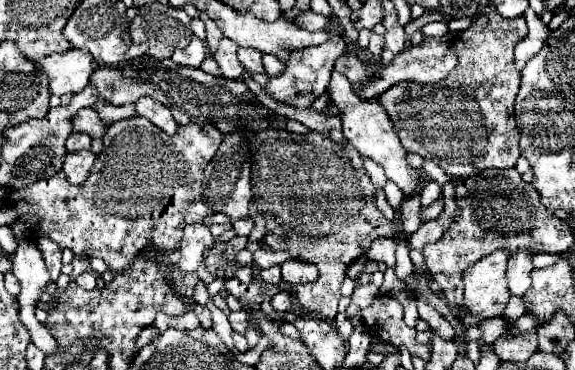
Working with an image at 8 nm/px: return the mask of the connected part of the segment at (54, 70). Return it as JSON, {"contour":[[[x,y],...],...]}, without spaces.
{"contour":[[[67,50],[41,60],[39,70],[49,78],[49,92],[63,96],[81,92],[89,84],[95,64],[93,58],[85,54],[85,50]]]}

